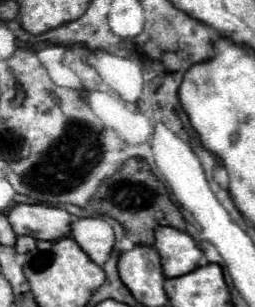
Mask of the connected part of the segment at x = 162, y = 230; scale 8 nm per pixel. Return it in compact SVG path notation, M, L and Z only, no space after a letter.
M157 227L155 249L163 261L165 277L181 277L203 263L203 251L191 235L173 227Z

